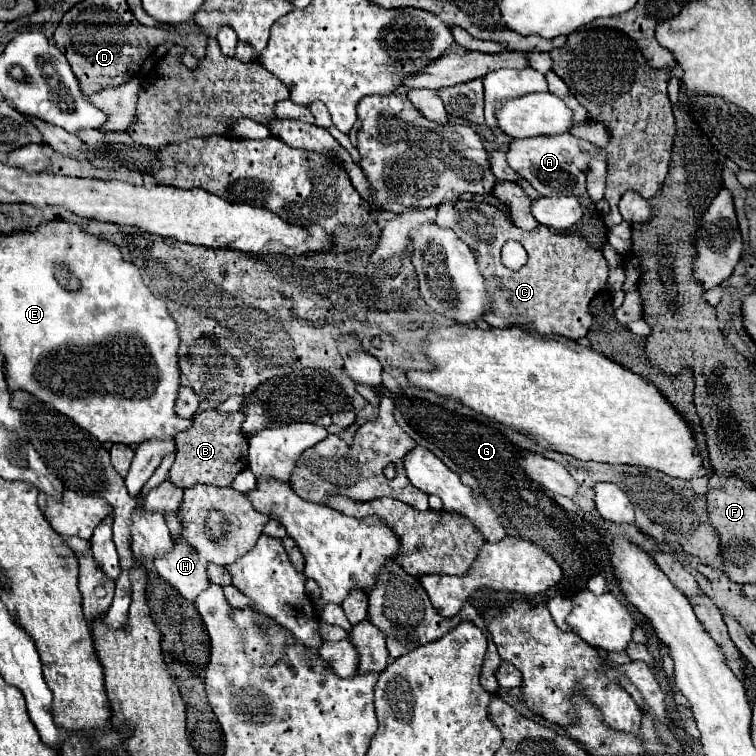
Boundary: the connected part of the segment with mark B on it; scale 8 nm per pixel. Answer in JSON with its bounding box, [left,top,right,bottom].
[170,410,248,488]

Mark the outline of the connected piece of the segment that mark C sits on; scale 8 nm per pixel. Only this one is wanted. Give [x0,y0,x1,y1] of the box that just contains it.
[438,200,608,340]

